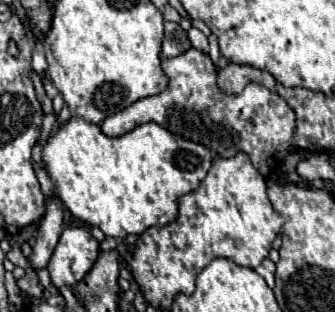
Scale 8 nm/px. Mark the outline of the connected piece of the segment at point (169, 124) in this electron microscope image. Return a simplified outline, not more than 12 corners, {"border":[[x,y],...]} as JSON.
{"border":[[208,53],[162,59],[166,91],[104,119],[154,121],[264,177],[294,151],[296,115],[248,83],[222,93]]}

